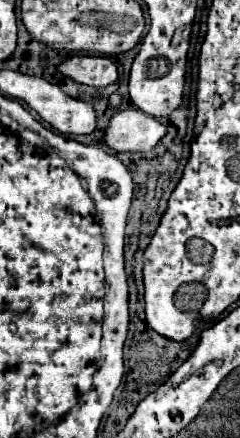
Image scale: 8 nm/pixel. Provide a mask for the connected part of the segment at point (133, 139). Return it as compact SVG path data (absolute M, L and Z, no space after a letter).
M127 108L111 116L103 140L115 152L149 152L165 132L165 126L153 116L137 108Z

